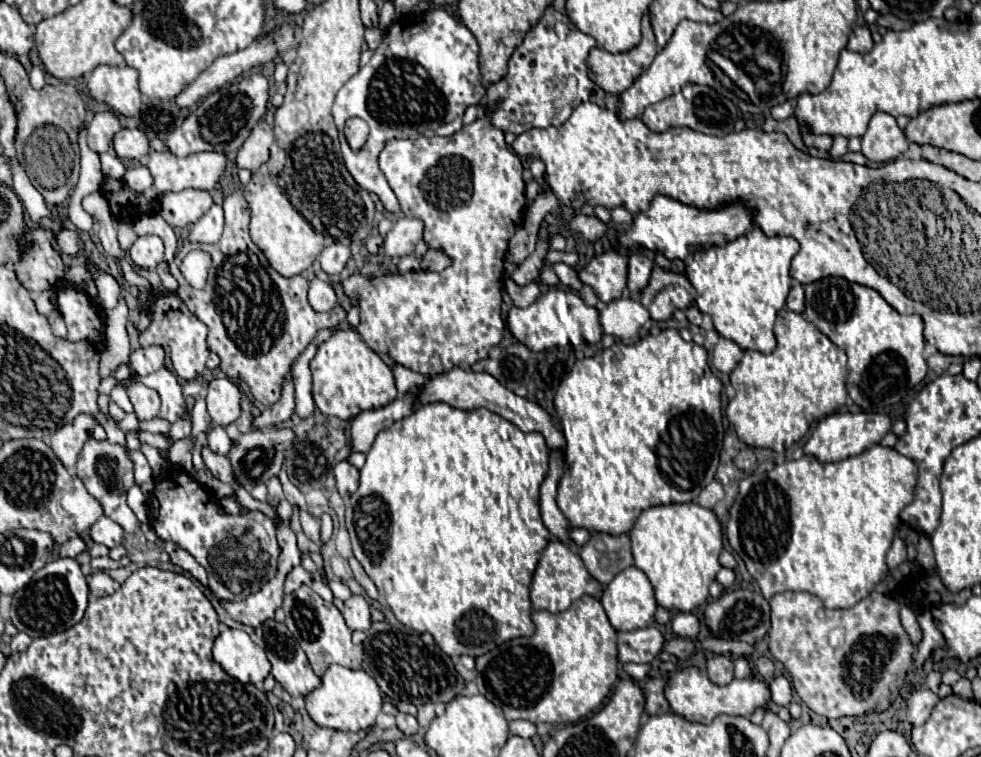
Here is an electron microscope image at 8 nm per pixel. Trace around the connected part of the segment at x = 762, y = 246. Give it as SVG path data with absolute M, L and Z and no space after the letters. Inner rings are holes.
M752 226L750 232L744 236L728 242L726 246L712 246L704 252L696 252L692 264L686 266L686 276L696 288L696 304L702 314L710 314L716 332L722 338L728 338L736 342L744 350L758 350L764 354L770 354L776 350L776 338L774 338L774 322L778 310L784 308L786 296L790 292L790 262L798 254L800 244L794 238L786 236L774 236L766 238L764 232L758 226Z

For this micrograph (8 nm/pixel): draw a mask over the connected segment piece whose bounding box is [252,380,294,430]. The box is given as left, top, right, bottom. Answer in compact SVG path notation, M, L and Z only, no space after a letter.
M286 380L284 382L284 388L282 388L282 396L276 404L272 404L270 408L266 408L258 418L254 418L254 428L268 428L268 426L274 426L278 422L284 422L292 416L294 412L294 382L292 380Z

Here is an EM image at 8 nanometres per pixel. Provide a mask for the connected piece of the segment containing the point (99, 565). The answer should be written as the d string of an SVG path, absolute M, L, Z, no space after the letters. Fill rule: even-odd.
M104 556L104 558L92 558L90 566L92 566L92 570L108 570L108 568L118 568L118 566L124 566L124 564L129 563L130 559L127 556L124 556L119 561L110 560L108 556Z

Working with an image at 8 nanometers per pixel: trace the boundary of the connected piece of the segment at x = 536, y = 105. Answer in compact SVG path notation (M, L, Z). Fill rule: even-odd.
M552 6L544 12L542 20L526 34L524 42L514 50L514 54L508 60L508 74L488 86L486 90L486 106L490 108L496 100L502 100L502 106L492 112L492 124L498 126L504 132L514 132L522 134L530 128L546 128L546 126L558 126L566 122L576 106L580 106L584 100L586 102L596 102L600 108L616 110L618 108L618 98L614 94L608 94L600 90L590 78L588 78L588 68L586 68L586 58L590 48L596 46L596 40L584 32L580 32L568 16L560 14ZM558 24L566 24L566 36L562 38L556 30ZM574 78L574 100L570 96L568 104L562 100L562 92L568 84L568 80ZM526 116L532 116L530 122L522 122Z

